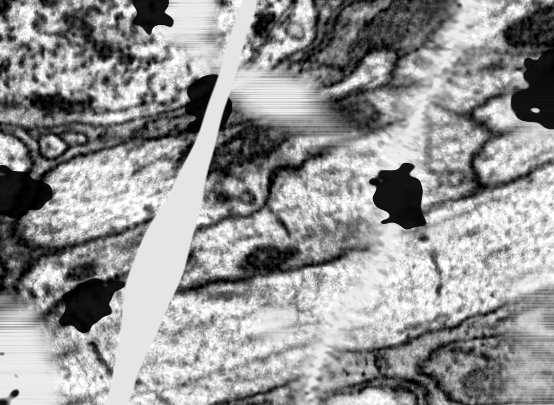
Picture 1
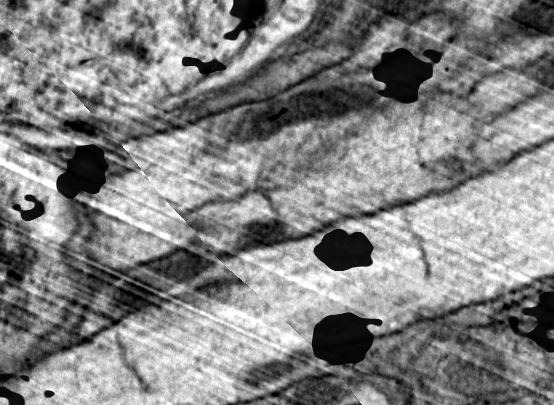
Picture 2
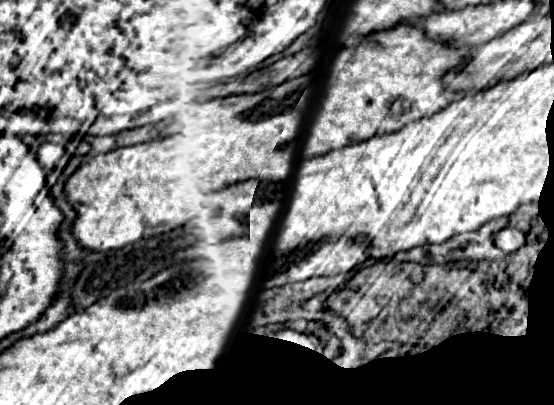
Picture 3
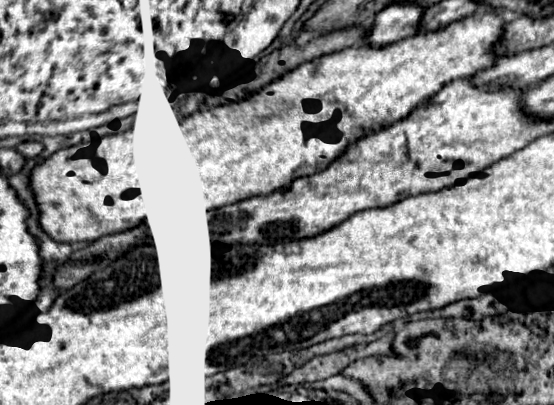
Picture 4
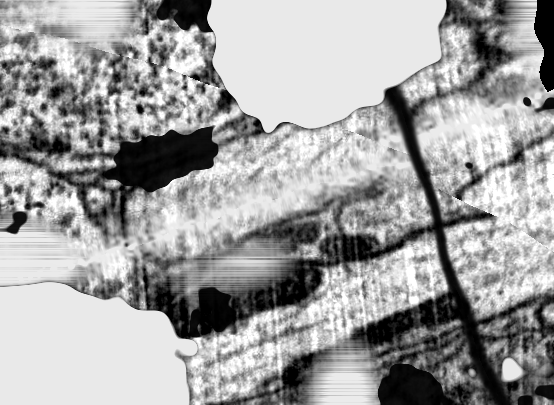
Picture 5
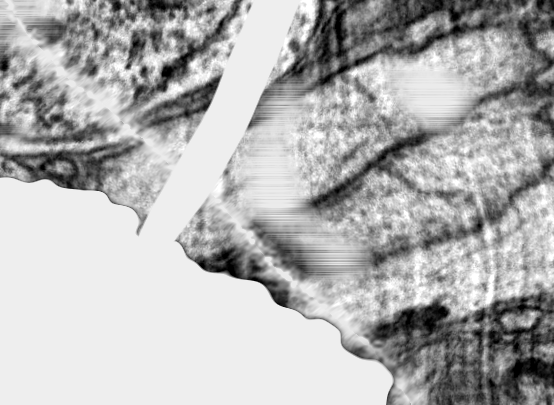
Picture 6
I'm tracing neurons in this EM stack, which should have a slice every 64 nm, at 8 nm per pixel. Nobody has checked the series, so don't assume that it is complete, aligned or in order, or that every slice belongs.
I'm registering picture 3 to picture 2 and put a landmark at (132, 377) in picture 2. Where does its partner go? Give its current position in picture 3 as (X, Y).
(101, 362)

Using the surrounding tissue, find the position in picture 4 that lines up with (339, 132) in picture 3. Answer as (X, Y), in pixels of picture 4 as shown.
(377, 190)

